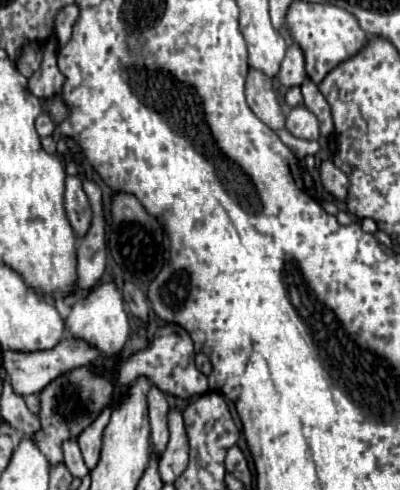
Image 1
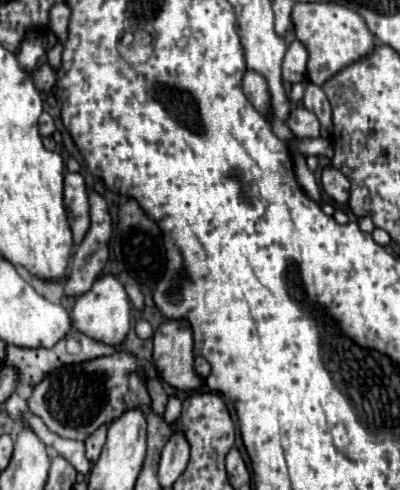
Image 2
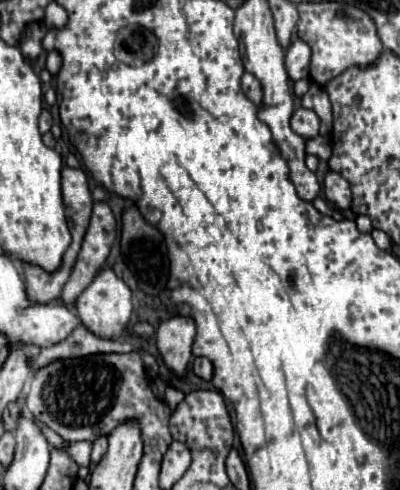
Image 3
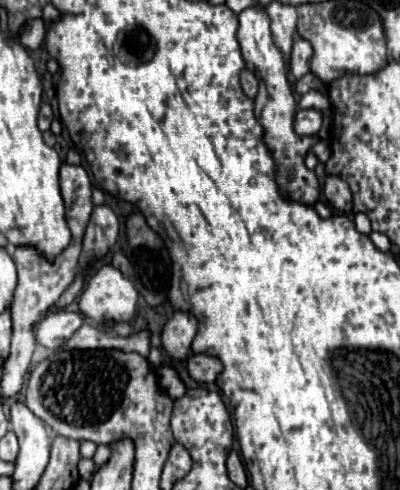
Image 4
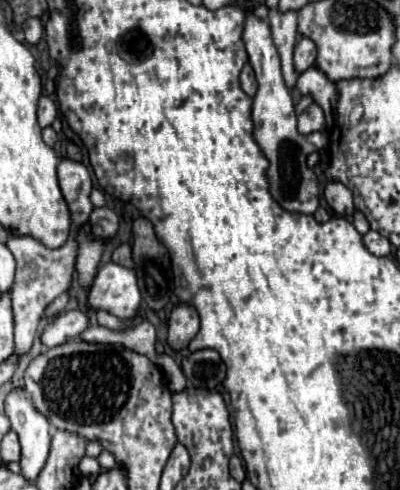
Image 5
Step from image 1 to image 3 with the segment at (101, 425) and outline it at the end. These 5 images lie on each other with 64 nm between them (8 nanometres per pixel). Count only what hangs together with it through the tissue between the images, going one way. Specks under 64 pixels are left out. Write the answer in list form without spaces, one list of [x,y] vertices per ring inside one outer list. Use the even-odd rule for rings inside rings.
[[[100,434],[100,436],[92,442],[92,456],[90,456],[90,460],[92,460],[92,468],[100,462],[102,454],[106,452],[106,446],[108,446],[108,442],[106,442],[106,436],[104,436],[104,434]]]

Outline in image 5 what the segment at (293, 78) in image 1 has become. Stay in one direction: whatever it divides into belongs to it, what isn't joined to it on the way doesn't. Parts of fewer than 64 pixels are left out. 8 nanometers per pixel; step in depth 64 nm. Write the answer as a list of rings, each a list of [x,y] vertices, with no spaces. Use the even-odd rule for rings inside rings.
[[[300,38],[294,48],[294,68],[298,74],[306,72],[316,60],[316,46],[310,38]]]

